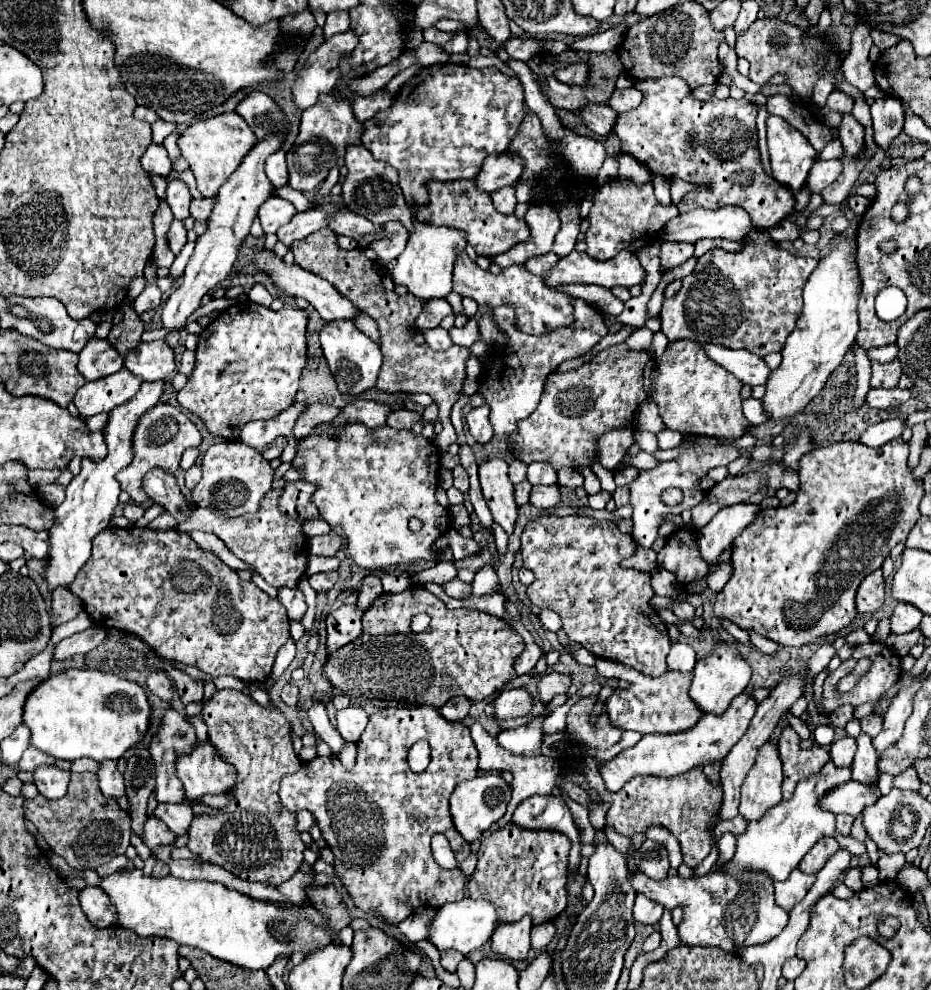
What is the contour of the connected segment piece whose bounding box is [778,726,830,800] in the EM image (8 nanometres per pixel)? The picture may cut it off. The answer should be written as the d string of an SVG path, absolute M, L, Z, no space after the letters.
M792 726L784 728L778 740L778 752L784 764L784 782L782 782L784 800L790 800L798 780L814 776L830 760L830 754L826 748L812 746L808 750L802 750L798 744L800 744L800 738L792 730Z

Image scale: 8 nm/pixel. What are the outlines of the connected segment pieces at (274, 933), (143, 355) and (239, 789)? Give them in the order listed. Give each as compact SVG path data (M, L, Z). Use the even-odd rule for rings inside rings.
M120 870L120 872L114 872L112 876L102 878L100 888L112 898L112 904L118 910L120 926L134 930L138 936L162 936L184 946L200 948L218 960L230 962L246 970L266 970L268 966L274 964L278 956L290 958L294 952L302 952L304 956L308 956L332 942L332 936L328 930L316 926L312 920L306 920L304 916L296 916L292 908L278 908L270 902L252 900L250 896L244 896L240 892L226 890L218 882L178 880L174 876L166 876L158 880L152 876L144 876L140 870L132 870L128 874Z
M148 342L140 344L134 352L130 352L124 360L124 366L140 376L144 382L168 382L176 370L174 352L166 342Z
M216 690L208 700L204 700L202 720L208 726L208 740L210 744L214 744L218 756L222 756L222 760L236 768L238 782L228 792L232 796L232 802L226 808L218 810L216 814L204 812L194 816L188 830L190 852L198 854L204 862L216 864L248 882L264 882L274 886L286 882L302 864L302 852L306 848L296 830L296 814L286 810L278 796L282 774L296 772L300 766L300 760L292 750L288 720L280 712L272 712L256 704L248 694L242 694L240 690Z

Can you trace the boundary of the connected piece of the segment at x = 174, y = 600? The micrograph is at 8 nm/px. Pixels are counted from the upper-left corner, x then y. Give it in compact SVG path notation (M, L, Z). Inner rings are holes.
M136 526L124 528L124 530L122 528L106 528L106 530L102 530L92 542L92 556L90 556L90 560L80 568L76 580L70 584L70 590L72 590L72 594L76 594L84 602L86 612L90 614L90 618L98 626L102 626L102 628L118 628L122 632L130 632L130 634L146 640L146 644L150 644L150 648L154 652L158 652L160 656L164 656L168 660L178 660L178 662L196 666L196 668L200 668L202 672L206 672L206 674L210 674L214 678L218 678L218 676L234 676L234 678L240 678L240 680L244 680L248 684L262 684L270 676L270 670L272 670L272 664L274 664L278 648L284 646L286 640L288 640L286 608L280 604L280 600L278 598L270 598L268 594L264 594L254 582L242 582L238 578L238 574L230 566L226 566L216 554L202 550L186 532L178 534L178 530L160 532L160 530L136 528Z

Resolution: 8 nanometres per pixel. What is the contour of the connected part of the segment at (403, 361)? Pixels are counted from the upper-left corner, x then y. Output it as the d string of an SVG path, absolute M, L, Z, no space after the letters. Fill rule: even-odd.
M330 228L318 230L306 236L304 240L294 242L290 250L294 252L298 266L328 280L344 298L348 298L356 308L360 308L362 312L366 312L370 318L376 320L380 328L380 336L382 336L382 354L384 354L384 362L380 368L376 388L382 392L404 392L404 394L426 392L430 394L440 408L440 420L444 426L444 430L436 436L436 446L440 448L440 452L446 452L448 446L456 442L456 432L454 432L454 426L450 424L450 410L454 402L460 398L458 392L462 390L462 382L466 378L464 364L466 364L470 350L462 346L452 346L450 350L434 352L426 344L418 346L412 334L408 332L408 326L414 324L416 316L422 312L424 302L412 294L406 294L406 296L394 294L390 272L384 266L366 260L364 266L360 268L362 250L360 248L342 250L336 242L336 234Z

